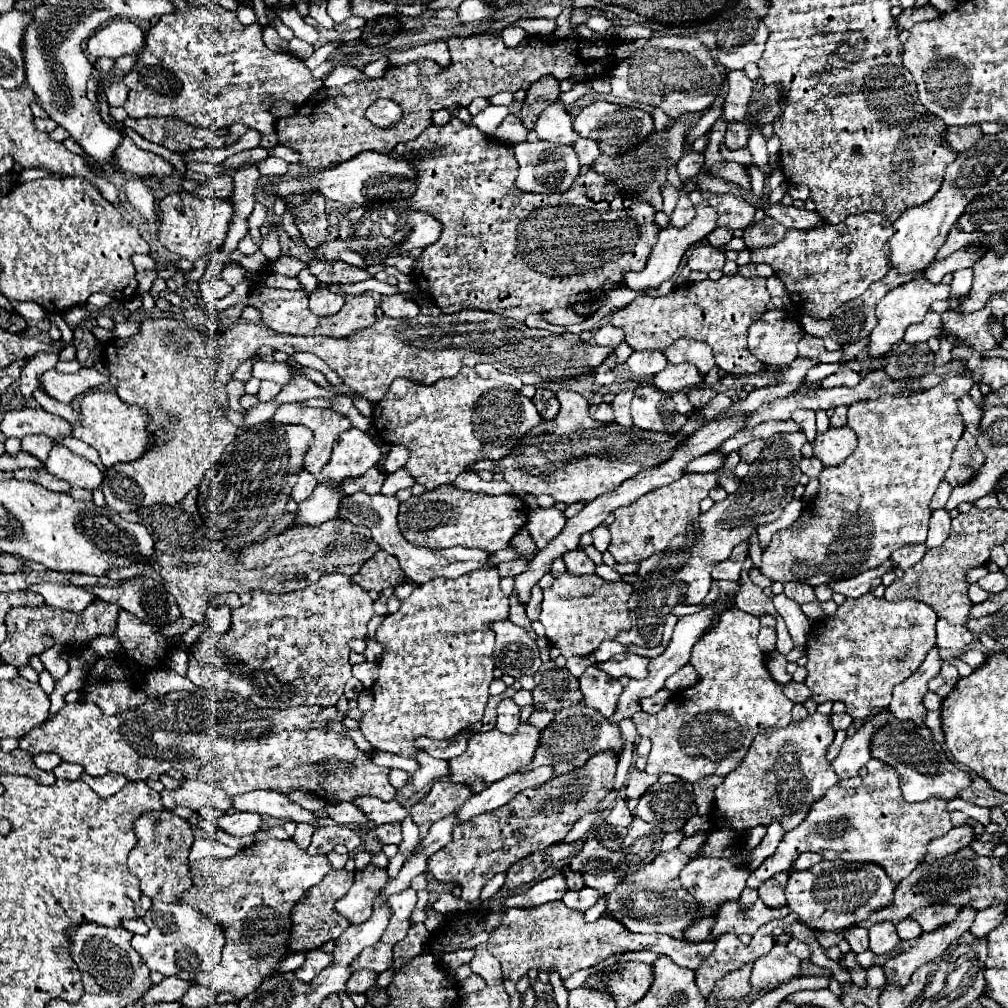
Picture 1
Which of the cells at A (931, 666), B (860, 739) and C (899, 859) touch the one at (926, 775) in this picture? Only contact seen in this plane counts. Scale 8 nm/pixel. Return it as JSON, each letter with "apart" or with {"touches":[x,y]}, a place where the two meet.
{"A":{"touches":[908,719]},"B":{"touches":[872,735]},"C":{"touches":[899,784]}}

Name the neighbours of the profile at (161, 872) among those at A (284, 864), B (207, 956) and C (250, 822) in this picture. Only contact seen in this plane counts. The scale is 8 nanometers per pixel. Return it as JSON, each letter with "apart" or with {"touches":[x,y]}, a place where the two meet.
{"A":{"touches":[185,894]},"B":{"touches":[166,902]},"C":"apart"}

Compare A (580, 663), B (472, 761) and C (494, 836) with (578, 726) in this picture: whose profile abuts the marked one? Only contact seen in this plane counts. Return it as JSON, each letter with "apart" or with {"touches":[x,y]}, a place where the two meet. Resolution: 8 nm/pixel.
{"A":"apart","B":{"touches":[533,753]},"C":{"touches":[586,762]}}

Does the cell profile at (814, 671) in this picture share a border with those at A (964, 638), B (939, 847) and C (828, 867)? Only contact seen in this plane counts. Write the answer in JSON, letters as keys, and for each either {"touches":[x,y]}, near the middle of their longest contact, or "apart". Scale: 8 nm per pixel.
{"A":{"touches":[936,631]},"B":"apart","C":"apart"}

